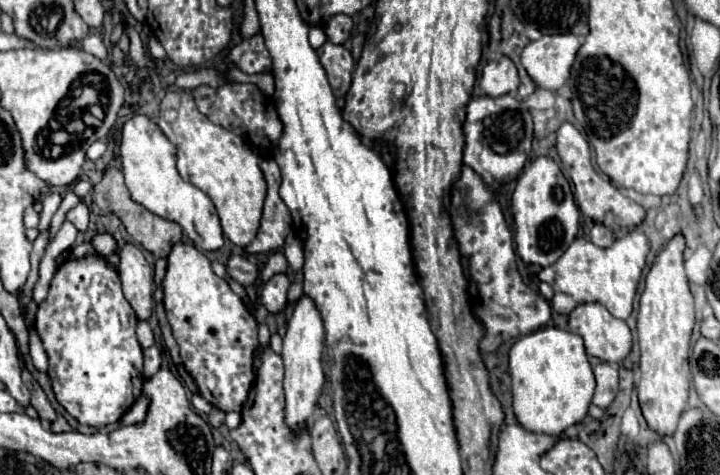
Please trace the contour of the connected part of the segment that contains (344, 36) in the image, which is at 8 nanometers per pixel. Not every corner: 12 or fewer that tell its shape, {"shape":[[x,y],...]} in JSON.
{"shape":[[333,15],[325,25],[331,43],[349,39],[349,15]]}

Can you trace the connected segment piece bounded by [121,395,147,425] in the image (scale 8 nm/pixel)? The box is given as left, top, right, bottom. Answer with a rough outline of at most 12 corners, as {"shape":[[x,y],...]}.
{"shape":[[141,397],[123,415],[121,423],[131,425],[145,417],[147,401]]}

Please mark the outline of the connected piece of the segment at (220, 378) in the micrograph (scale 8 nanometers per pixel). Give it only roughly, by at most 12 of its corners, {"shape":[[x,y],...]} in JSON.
{"shape":[[189,243],[163,303],[199,393],[241,411],[255,317]]}

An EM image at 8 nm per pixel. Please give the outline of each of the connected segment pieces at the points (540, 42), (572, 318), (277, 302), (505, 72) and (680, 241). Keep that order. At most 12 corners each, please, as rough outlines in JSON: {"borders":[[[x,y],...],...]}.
{"borders":[[[571,33],[543,35],[521,63],[537,87],[559,91],[579,47]],[[601,303],[569,313],[585,351],[619,363],[631,331]],[[287,275],[265,283],[261,303],[267,311],[285,309],[289,285]],[[503,55],[483,67],[479,87],[489,97],[513,93],[519,75]],[[685,237],[657,253],[637,313],[639,403],[675,433],[695,307]]]}

